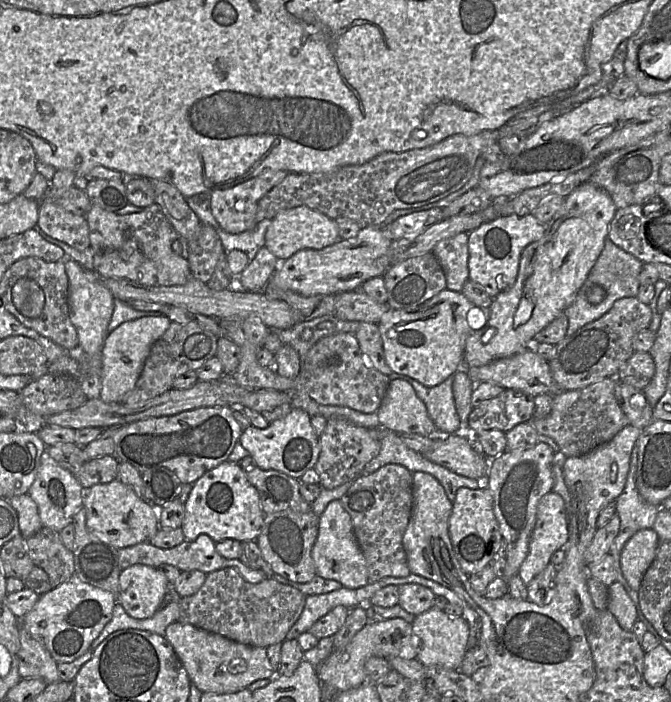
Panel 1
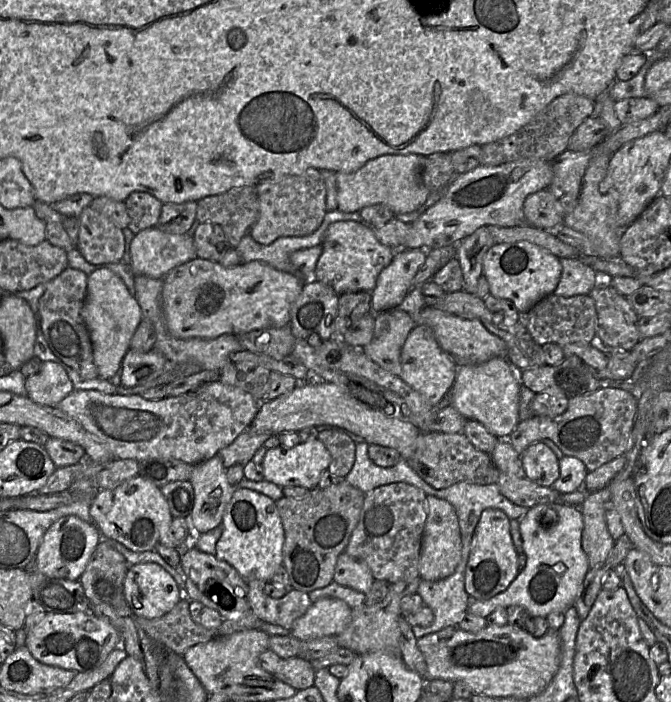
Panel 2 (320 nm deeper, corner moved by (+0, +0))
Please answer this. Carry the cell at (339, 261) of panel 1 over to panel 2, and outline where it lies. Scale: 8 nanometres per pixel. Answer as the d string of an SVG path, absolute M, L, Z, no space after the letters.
M192 259L174 267L163 279L162 308L168 332L179 339L213 339L223 334L239 335L253 330L288 326L291 308L303 285L299 277L277 270L261 261L226 267L207 259Z

